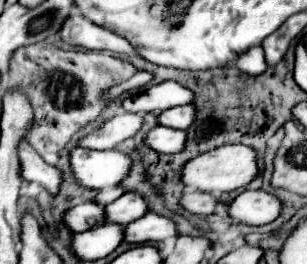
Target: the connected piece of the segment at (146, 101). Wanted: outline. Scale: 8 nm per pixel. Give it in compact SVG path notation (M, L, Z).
M161 82L151 86L149 90L145 90L143 94L135 96L135 98L127 98L123 102L123 108L127 112L141 112L145 116L145 128L143 132L151 130L157 124L157 116L163 110L169 110L173 106L183 106L183 104L191 104L195 100L195 94L181 86L179 82Z

